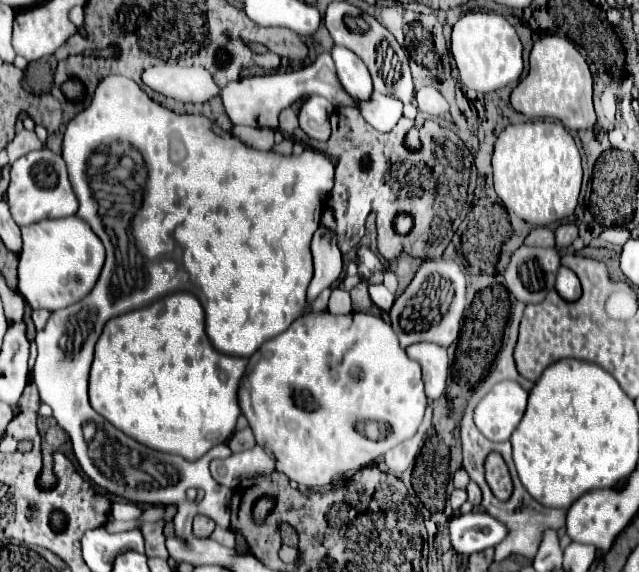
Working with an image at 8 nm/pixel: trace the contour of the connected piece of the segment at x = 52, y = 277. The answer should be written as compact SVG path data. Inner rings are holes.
M76 215L44 219L22 227L22 251L18 265L18 291L32 309L64 309L86 297L104 265L104 245Z

